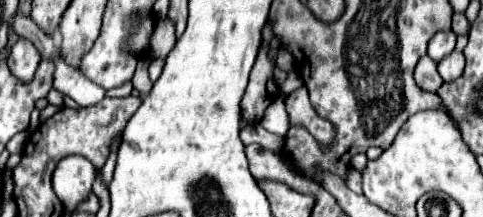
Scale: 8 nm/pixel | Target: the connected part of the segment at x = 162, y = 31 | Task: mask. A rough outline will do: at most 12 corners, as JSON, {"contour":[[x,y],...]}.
{"contour":[[170,19],[156,23],[150,59],[164,59],[176,43],[176,27]]}

